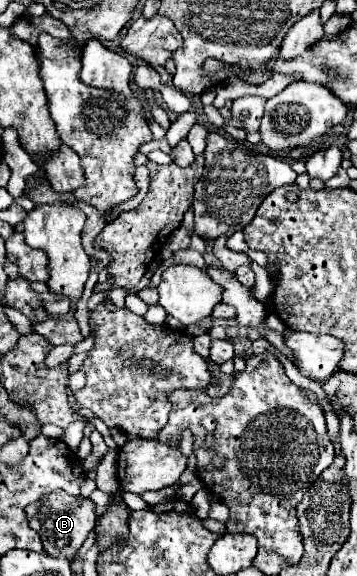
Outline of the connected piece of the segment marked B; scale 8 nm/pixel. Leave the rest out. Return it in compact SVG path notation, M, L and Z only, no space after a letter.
M54 491L54 493L38 499L38 503L26 505L26 517L28 517L30 527L34 531L38 531L44 551L50 555L66 555L68 559L72 559L74 553L82 547L84 539L88 537L88 531L94 527L94 521L96 521L94 503L90 499L72 497L66 491Z

